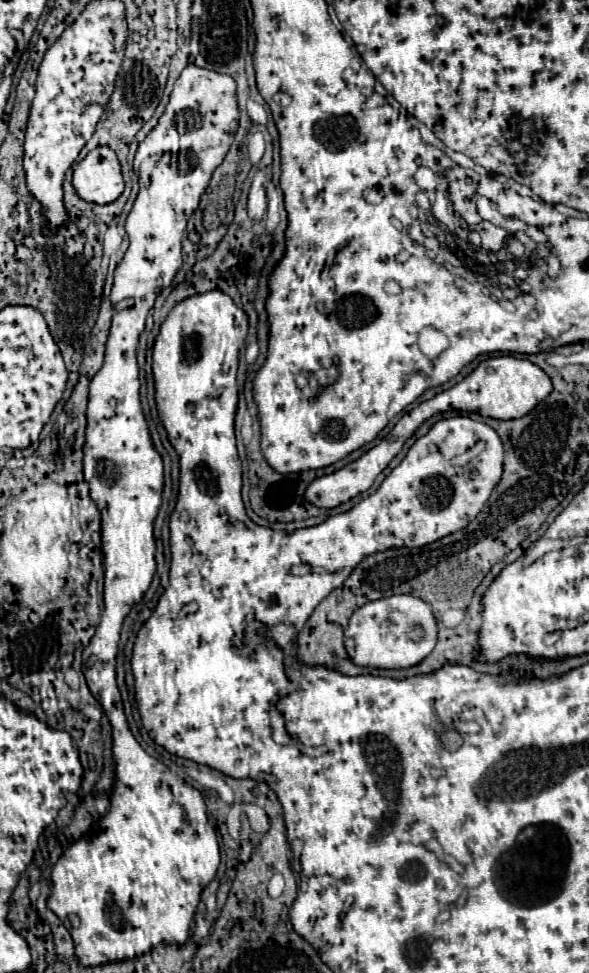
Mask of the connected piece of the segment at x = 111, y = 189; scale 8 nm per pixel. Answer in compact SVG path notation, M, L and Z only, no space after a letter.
M108 146L92 150L76 168L72 186L76 194L94 204L110 204L124 190L124 178L120 174L120 162Z

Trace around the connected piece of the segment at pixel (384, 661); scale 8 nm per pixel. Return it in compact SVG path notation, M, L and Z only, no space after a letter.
M398 594L368 602L360 610L362 612L352 614L350 624L344 630L346 652L356 666L384 670L412 668L434 650L438 628L432 608L424 600L412 594Z

